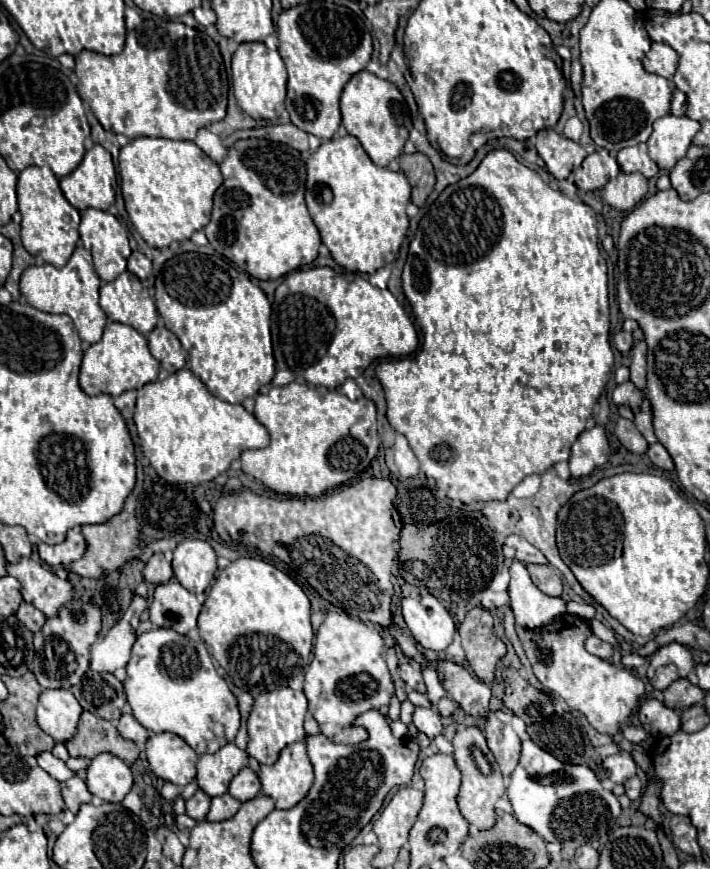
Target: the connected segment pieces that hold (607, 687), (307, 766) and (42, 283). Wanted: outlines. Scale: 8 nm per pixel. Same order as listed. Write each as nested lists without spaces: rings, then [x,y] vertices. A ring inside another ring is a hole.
[[[563,614],[549,626],[529,630],[517,624],[515,630],[537,680],[559,694],[571,708],[579,710],[597,732],[615,736],[637,710],[639,698],[645,692],[643,682],[627,668],[617,668],[585,650],[585,640],[593,634],[585,618]]]
[[[305,742],[289,744],[275,764],[261,766],[259,778],[261,792],[275,800],[275,808],[287,810],[299,804],[313,784],[313,766]]]
[[[83,246],[75,248],[73,256],[69,258],[69,262],[63,268],[55,268],[51,264],[31,266],[31,270],[27,270],[27,274],[23,274],[19,288],[21,288],[21,294],[27,298],[27,302],[33,308],[37,308],[41,312],[49,312],[49,314],[71,316],[81,340],[85,340],[89,344],[101,340],[103,328],[107,324],[107,316],[99,306],[101,280],[93,268],[91,252],[85,250]]]

